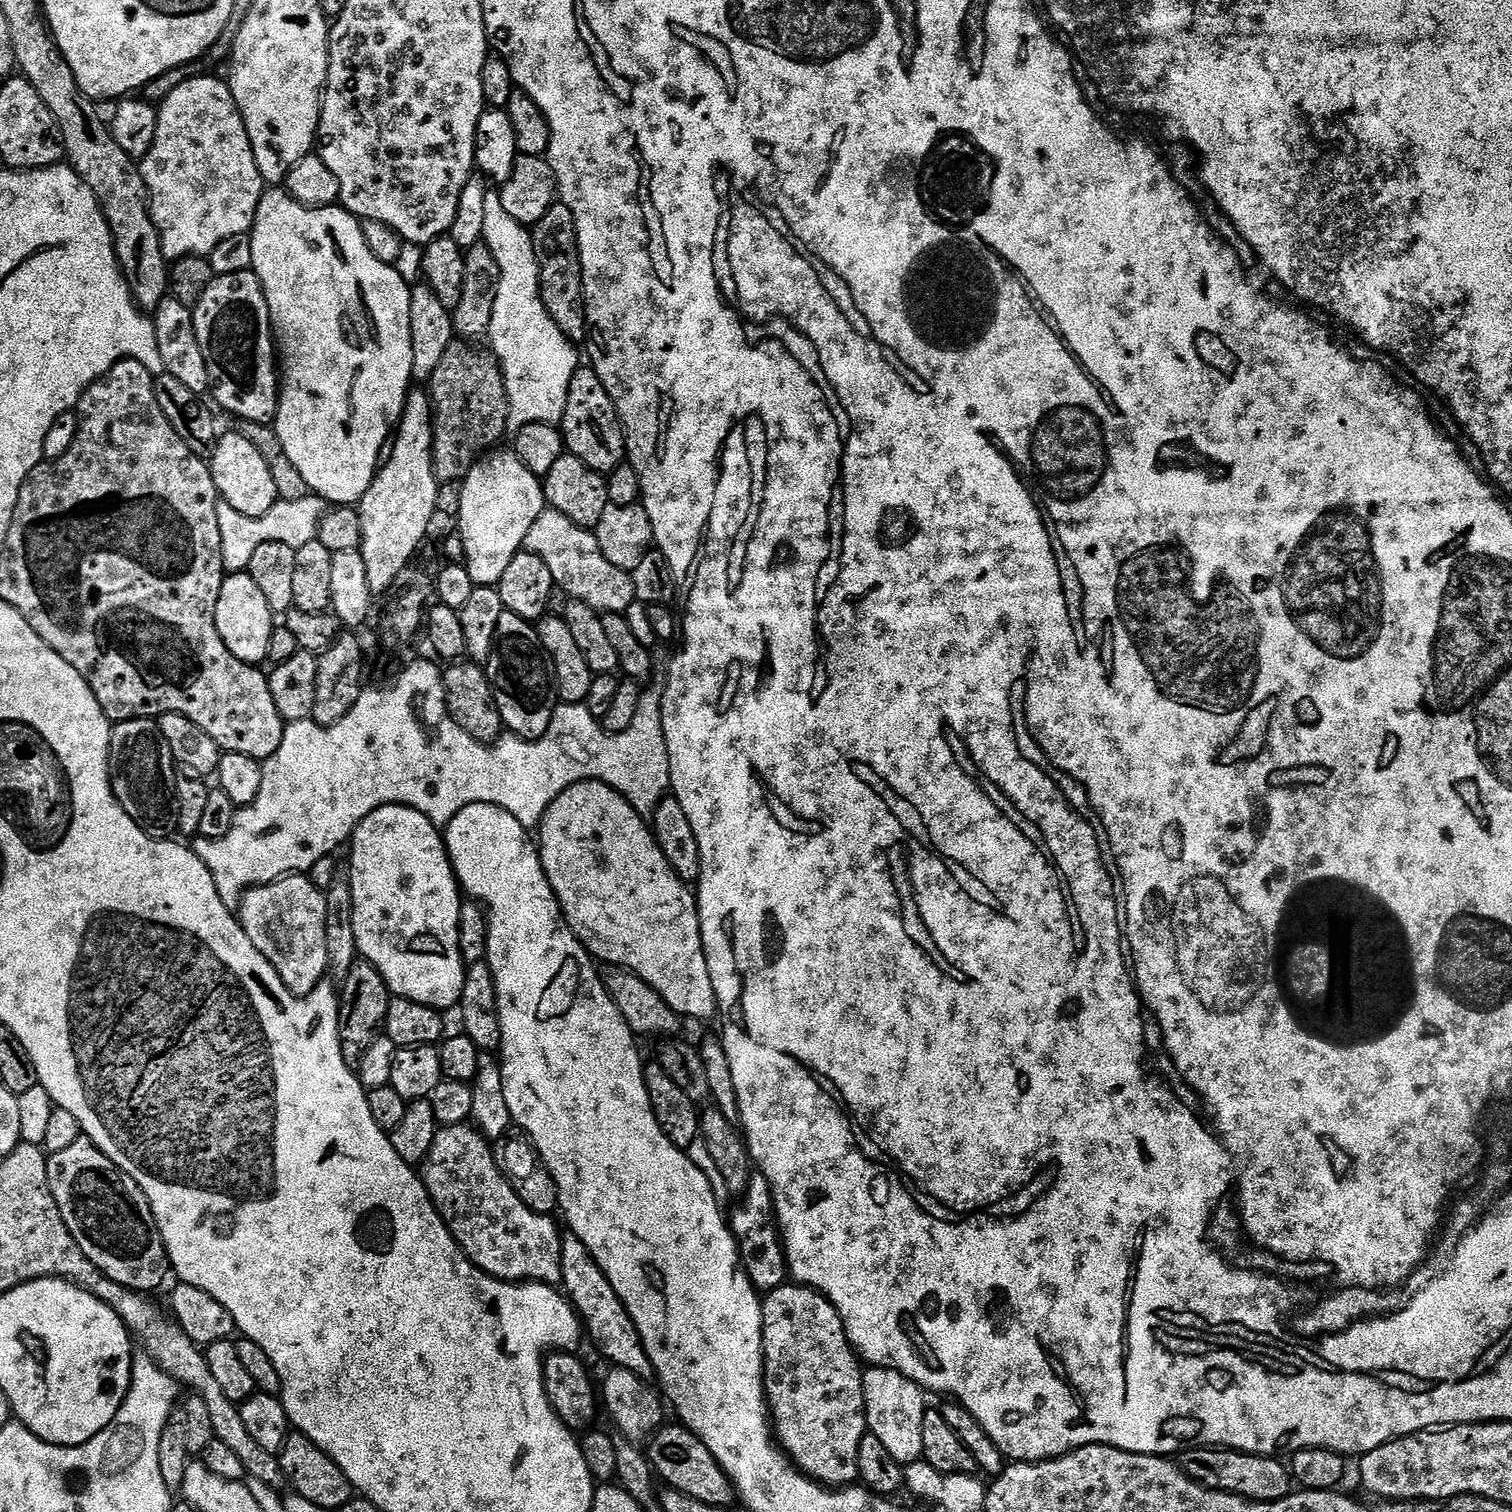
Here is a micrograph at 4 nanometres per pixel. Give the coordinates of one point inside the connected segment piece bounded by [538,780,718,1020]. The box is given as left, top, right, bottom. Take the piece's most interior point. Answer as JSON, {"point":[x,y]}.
{"point":[620,897]}

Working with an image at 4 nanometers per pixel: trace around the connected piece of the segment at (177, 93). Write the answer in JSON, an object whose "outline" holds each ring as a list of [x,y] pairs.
{"outline":[[[203,74],[194,75],[189,80],[182,81],[165,100],[159,101],[158,130],[154,134],[154,146],[150,146],[150,150],[144,155],[143,160],[139,161],[139,165],[144,185],[148,191],[148,212],[158,230],[158,238],[165,260],[177,262],[189,256],[206,258],[214,250],[214,246],[218,246],[218,242],[223,242],[225,238],[234,238],[234,234],[247,236],[251,233],[252,223],[256,221],[258,202],[264,197],[266,185],[262,174],[258,170],[258,162],[254,162],[254,150],[250,146],[250,138],[246,134],[242,114],[234,102],[232,89],[228,87],[223,79],[219,80],[216,76],[203,76]]]}

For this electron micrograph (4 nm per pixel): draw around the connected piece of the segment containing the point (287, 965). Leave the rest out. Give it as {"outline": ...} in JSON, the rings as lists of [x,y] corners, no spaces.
{"outline":[[[293,874],[281,876],[272,884],[262,884],[259,888],[250,888],[240,897],[238,919],[246,930],[246,938],[258,946],[262,954],[278,970],[278,978],[294,995],[305,997],[314,991],[325,979],[328,972],[328,955],[326,954],[326,898],[324,892],[314,886],[307,875]]]}

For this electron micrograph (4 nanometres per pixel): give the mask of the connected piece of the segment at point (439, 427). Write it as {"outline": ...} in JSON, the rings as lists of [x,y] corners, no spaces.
{"outline":[[[454,342],[442,354],[442,362],[438,362],[438,370],[434,370],[430,381],[432,398],[432,469],[440,484],[463,481],[471,468],[476,467],[476,461],[503,438],[508,426],[508,399],[504,375],[500,363],[496,361],[491,351],[484,352],[472,342]]]}

